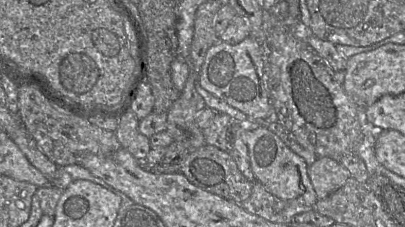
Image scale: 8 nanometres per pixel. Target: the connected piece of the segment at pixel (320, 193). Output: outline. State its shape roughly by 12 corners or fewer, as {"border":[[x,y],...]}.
{"border":[[318,158],[308,175],[318,200],[351,177],[343,165]]}

